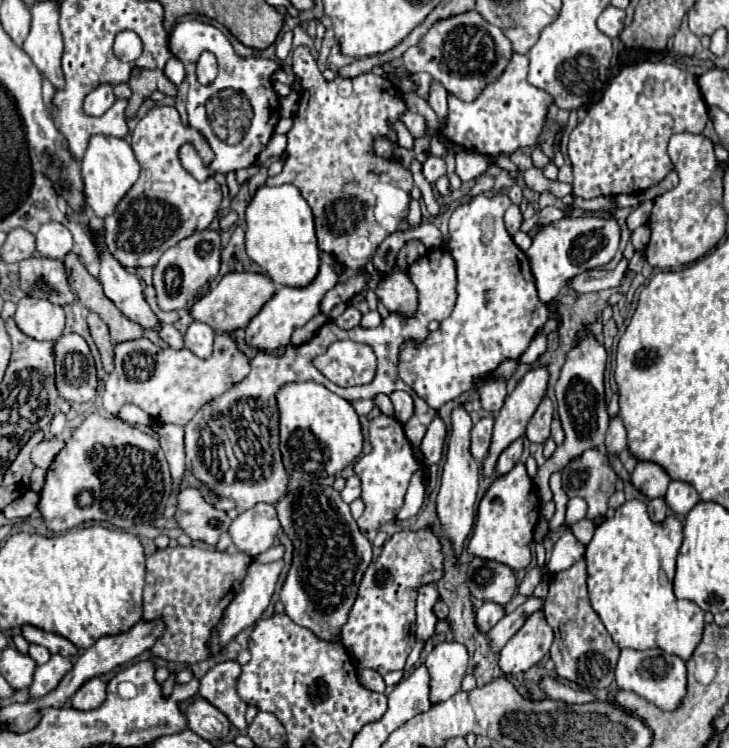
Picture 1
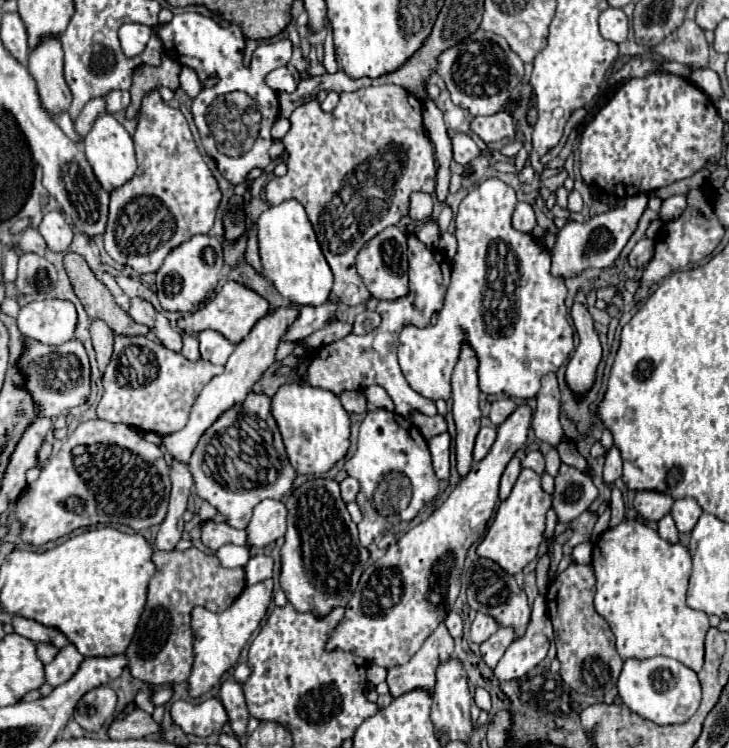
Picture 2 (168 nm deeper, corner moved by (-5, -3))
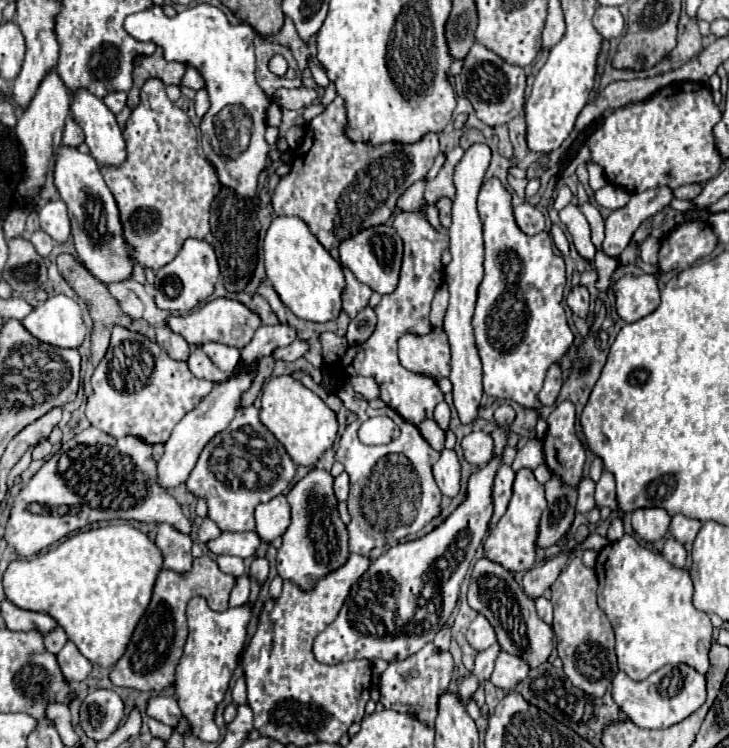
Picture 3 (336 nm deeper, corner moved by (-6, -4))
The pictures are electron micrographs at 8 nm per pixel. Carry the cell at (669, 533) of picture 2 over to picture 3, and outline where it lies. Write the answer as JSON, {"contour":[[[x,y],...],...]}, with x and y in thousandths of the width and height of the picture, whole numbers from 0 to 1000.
{"contour":[[[919,717],[919,719],[911,725],[908,741],[911,741],[914,749],[922,751],[927,759],[941,757],[941,733],[938,733],[936,725],[930,725],[925,717]]]}

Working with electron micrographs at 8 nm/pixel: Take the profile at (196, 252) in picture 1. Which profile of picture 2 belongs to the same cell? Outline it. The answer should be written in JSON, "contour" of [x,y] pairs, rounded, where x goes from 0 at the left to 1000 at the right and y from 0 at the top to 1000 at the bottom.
{"contour":[[[267,314],[237,333],[215,362],[215,397],[226,416],[270,416],[273,408],[295,389],[306,357],[303,322],[287,314]]]}

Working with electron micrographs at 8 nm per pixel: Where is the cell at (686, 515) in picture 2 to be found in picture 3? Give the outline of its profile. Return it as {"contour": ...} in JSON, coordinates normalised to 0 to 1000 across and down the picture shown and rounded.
{"contour":[[[927,687],[922,690],[922,701],[919,701],[919,714],[930,722],[930,725],[949,725],[960,709],[963,698],[960,695],[952,695],[952,693],[944,693],[938,687]]]}

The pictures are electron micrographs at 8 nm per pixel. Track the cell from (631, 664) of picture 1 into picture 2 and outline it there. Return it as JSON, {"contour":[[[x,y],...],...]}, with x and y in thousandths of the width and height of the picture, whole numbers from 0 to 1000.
{"contour":[[[918,878],[857,884],[846,910],[846,921],[855,943],[860,943],[868,953],[901,969],[940,967],[962,940],[962,916],[959,916],[956,900]]]}

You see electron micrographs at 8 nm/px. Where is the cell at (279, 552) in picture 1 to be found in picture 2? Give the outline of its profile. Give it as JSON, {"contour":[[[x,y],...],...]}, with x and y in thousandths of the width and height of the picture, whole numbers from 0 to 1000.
{"contour":[[[353,739],[342,747],[342,753],[336,755],[336,774],[339,774],[339,782],[347,782],[347,779],[355,779],[355,777],[364,777],[369,774],[374,766],[374,747],[364,739]]]}

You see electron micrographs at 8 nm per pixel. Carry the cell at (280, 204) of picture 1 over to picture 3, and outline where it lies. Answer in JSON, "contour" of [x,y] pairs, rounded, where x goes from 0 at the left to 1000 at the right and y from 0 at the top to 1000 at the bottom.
{"contour":[[[379,289],[362,318],[365,369],[384,401],[417,428],[450,430],[458,428],[469,412],[466,390],[472,385],[472,366],[466,353],[442,332],[422,299],[409,289]]]}

